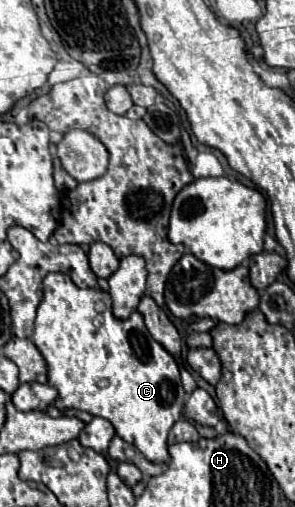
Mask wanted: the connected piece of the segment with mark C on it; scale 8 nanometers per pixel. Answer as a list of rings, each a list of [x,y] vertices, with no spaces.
[[[52,272],[44,278],[44,300],[38,306],[32,342],[48,364],[48,384],[58,390],[58,398],[54,400],[56,408],[76,408],[92,416],[102,416],[112,422],[120,438],[134,444],[150,462],[166,462],[166,438],[182,414],[186,392],[182,388],[176,358],[150,336],[140,312],[132,312],[130,318],[120,320],[112,314],[108,292],[100,288],[78,288],[70,276]]]

